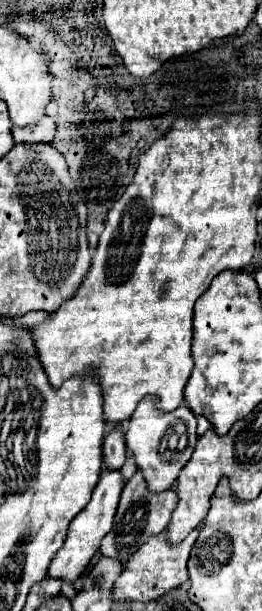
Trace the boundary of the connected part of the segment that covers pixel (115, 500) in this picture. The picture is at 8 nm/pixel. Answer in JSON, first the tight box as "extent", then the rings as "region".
{"extent":[49,468,125,582],"region":[[[105,468],[101,472],[99,482],[93,490],[93,496],[91,496],[89,504],[71,520],[69,530],[67,530],[67,538],[65,538],[63,546],[59,548],[59,552],[51,560],[51,566],[49,566],[51,576],[61,576],[63,580],[73,582],[87,568],[87,564],[89,564],[91,556],[95,554],[95,550],[99,548],[103,536],[113,528],[113,518],[115,518],[115,512],[117,512],[117,504],[119,504],[119,496],[121,496],[123,486],[125,486],[125,480],[123,480],[121,470]]]}

